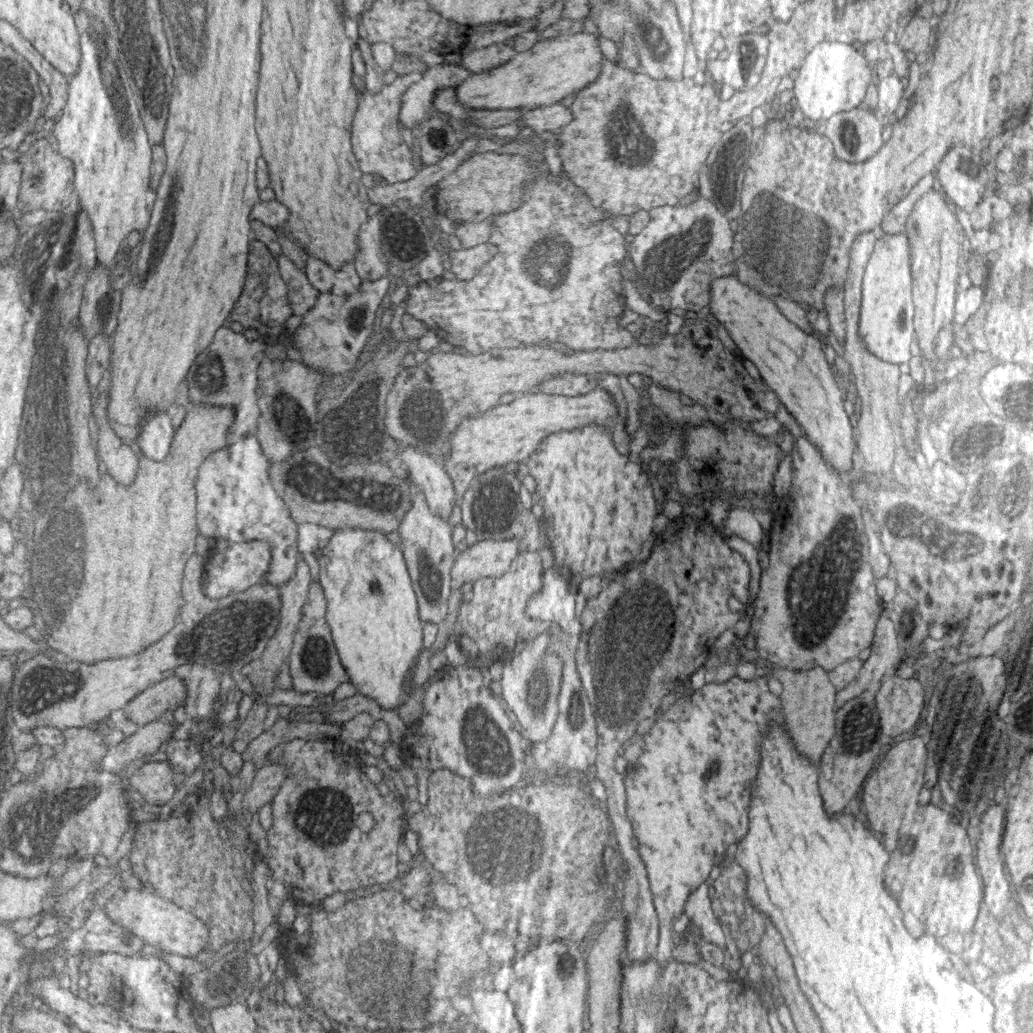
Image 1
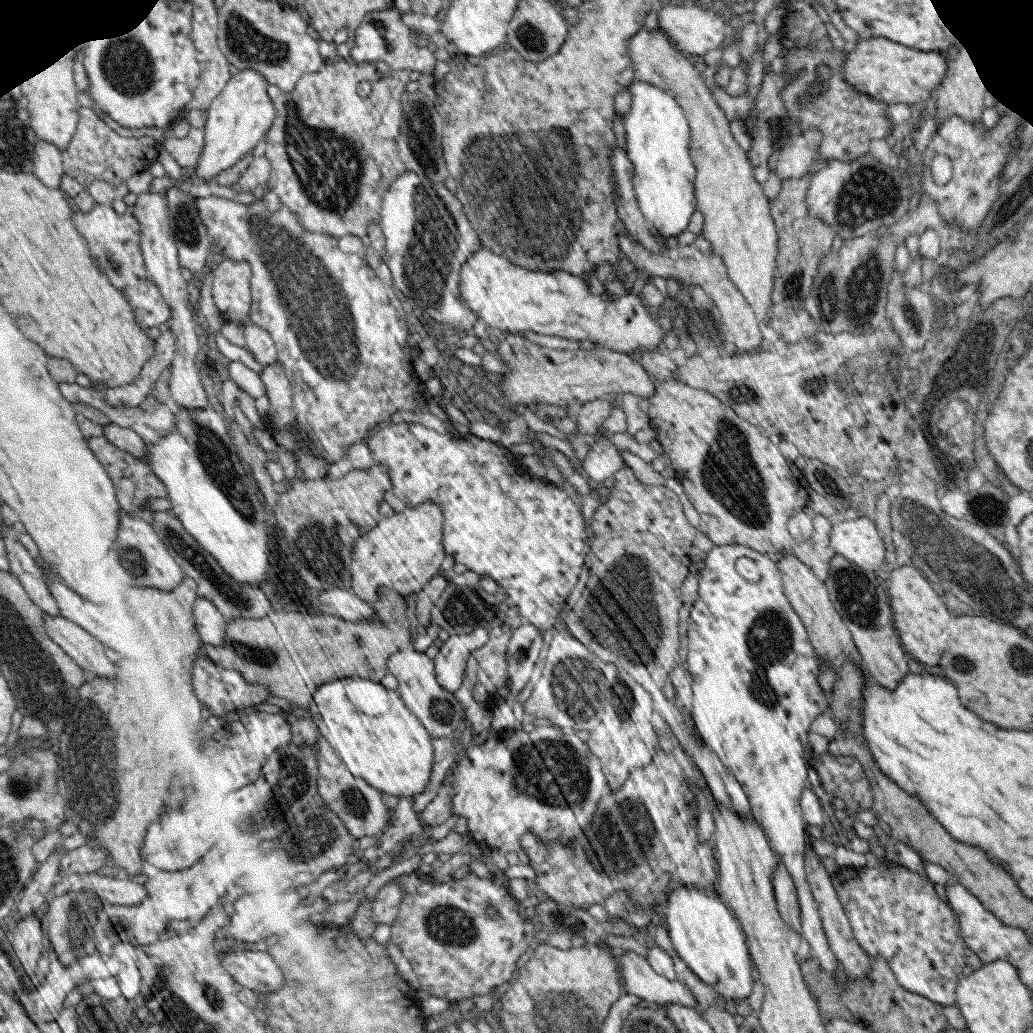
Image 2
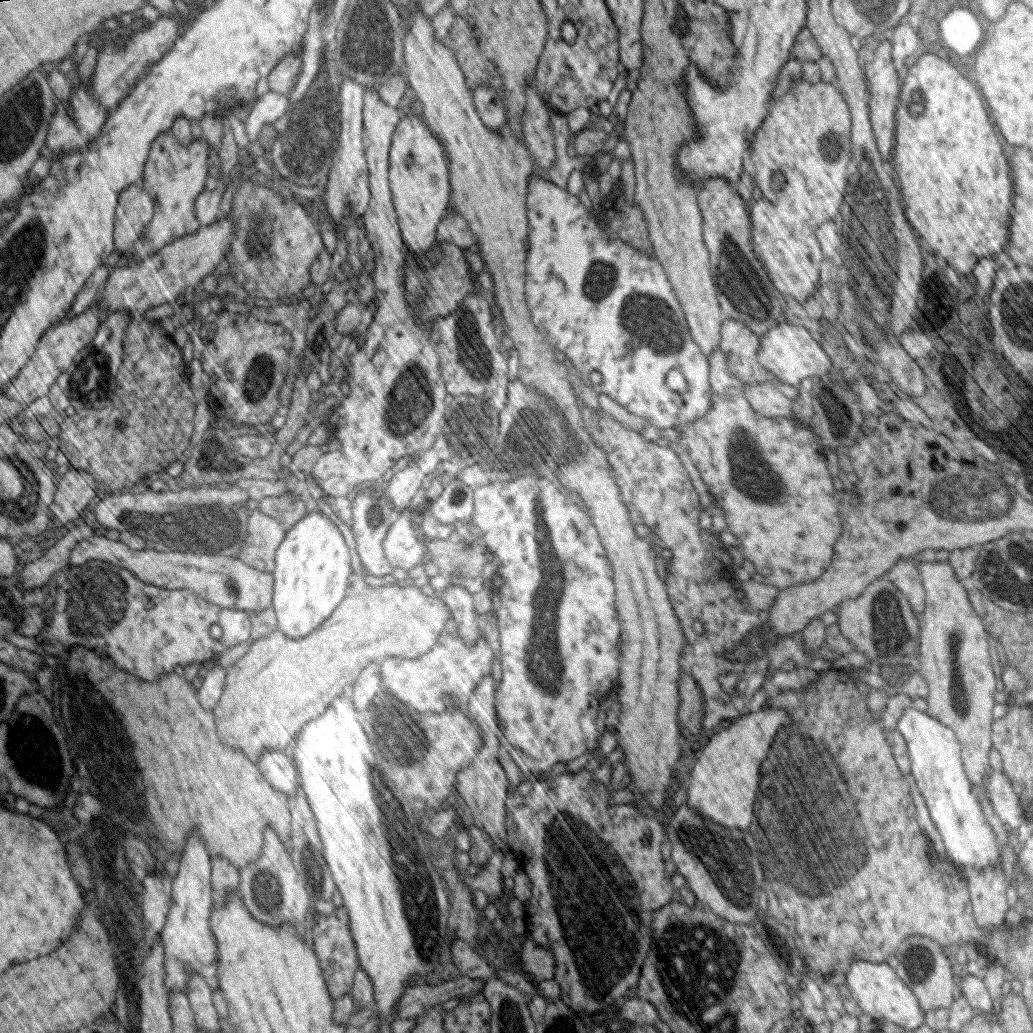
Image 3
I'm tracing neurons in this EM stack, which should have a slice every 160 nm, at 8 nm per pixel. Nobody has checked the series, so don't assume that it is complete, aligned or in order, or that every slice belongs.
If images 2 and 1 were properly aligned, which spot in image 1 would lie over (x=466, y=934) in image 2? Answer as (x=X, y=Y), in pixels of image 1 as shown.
(x=339, y=834)

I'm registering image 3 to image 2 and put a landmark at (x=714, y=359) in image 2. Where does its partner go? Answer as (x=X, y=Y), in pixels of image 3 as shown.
(x=864, y=584)

